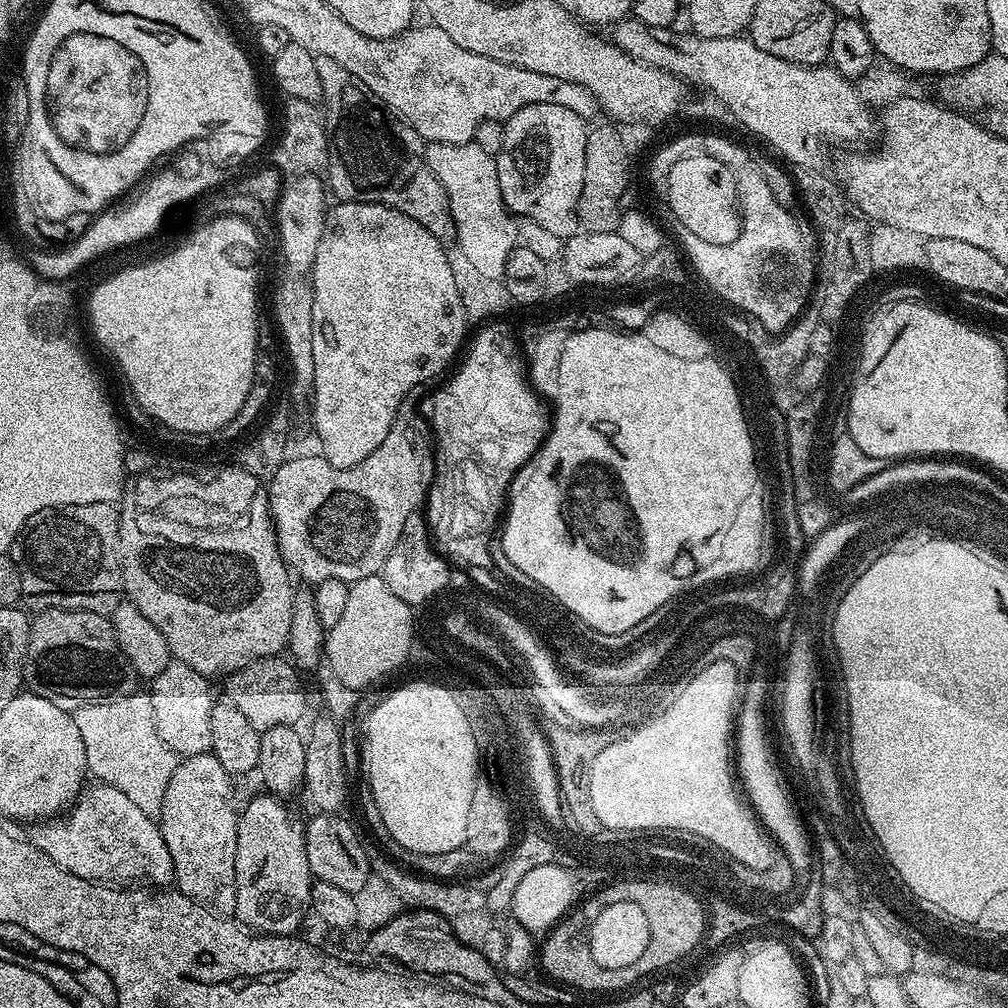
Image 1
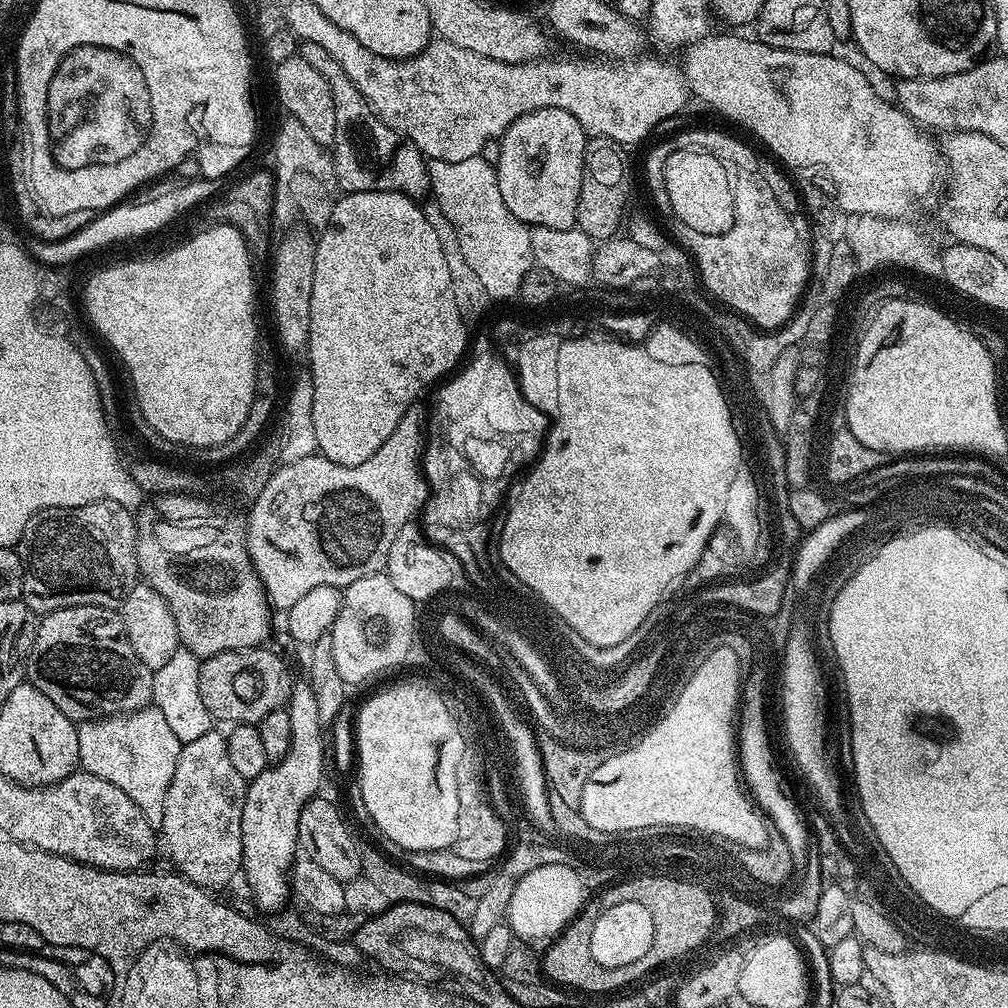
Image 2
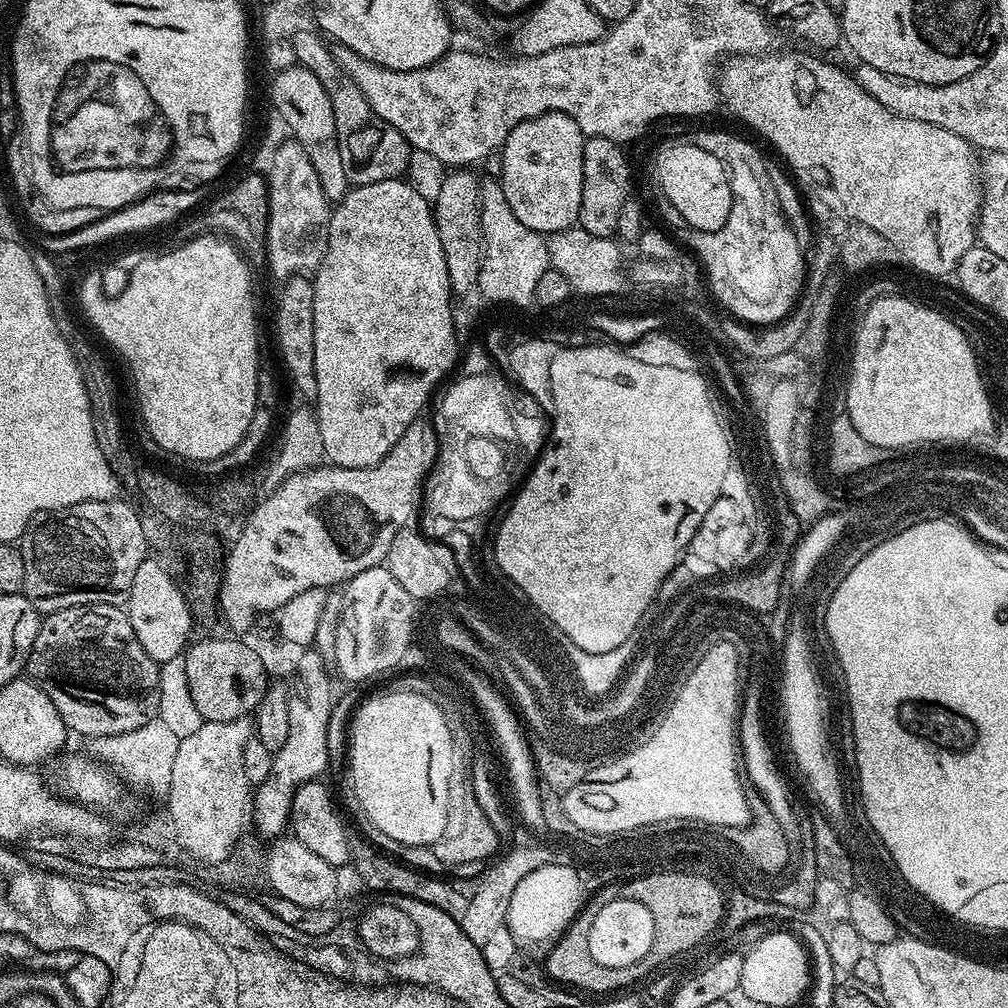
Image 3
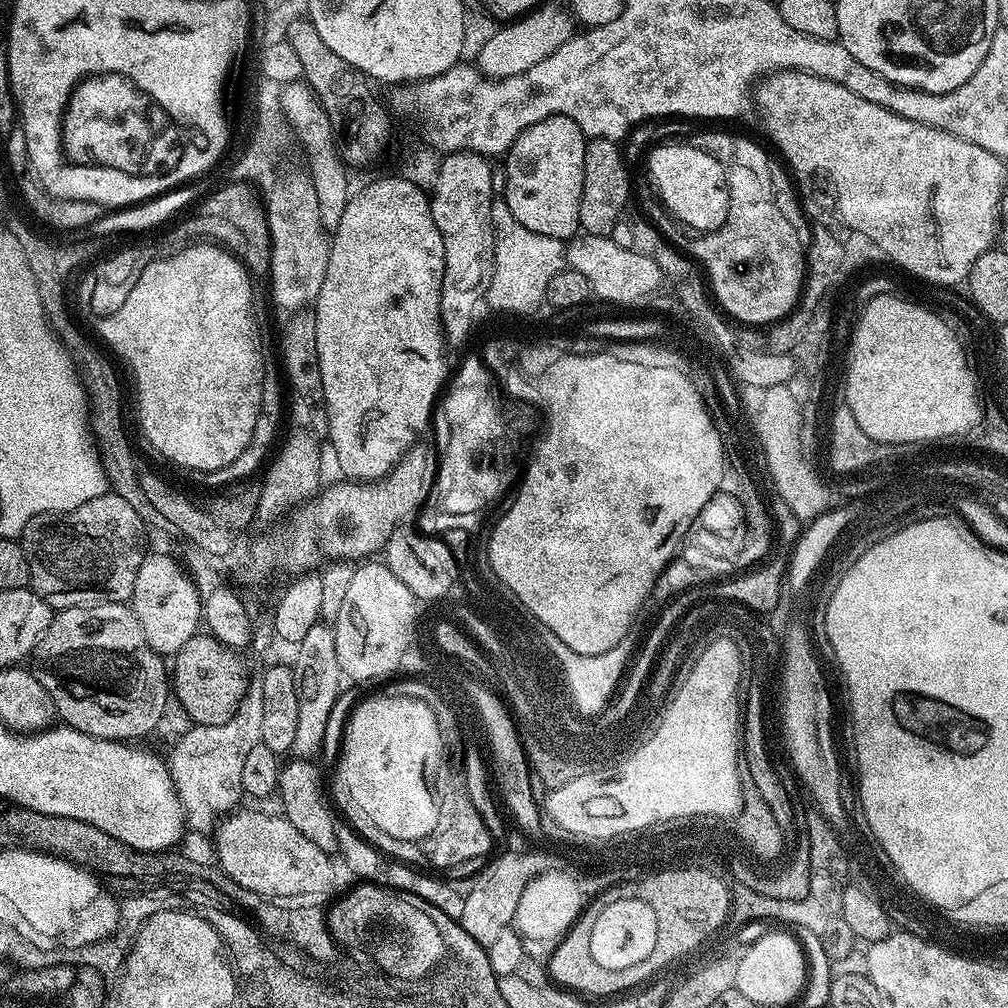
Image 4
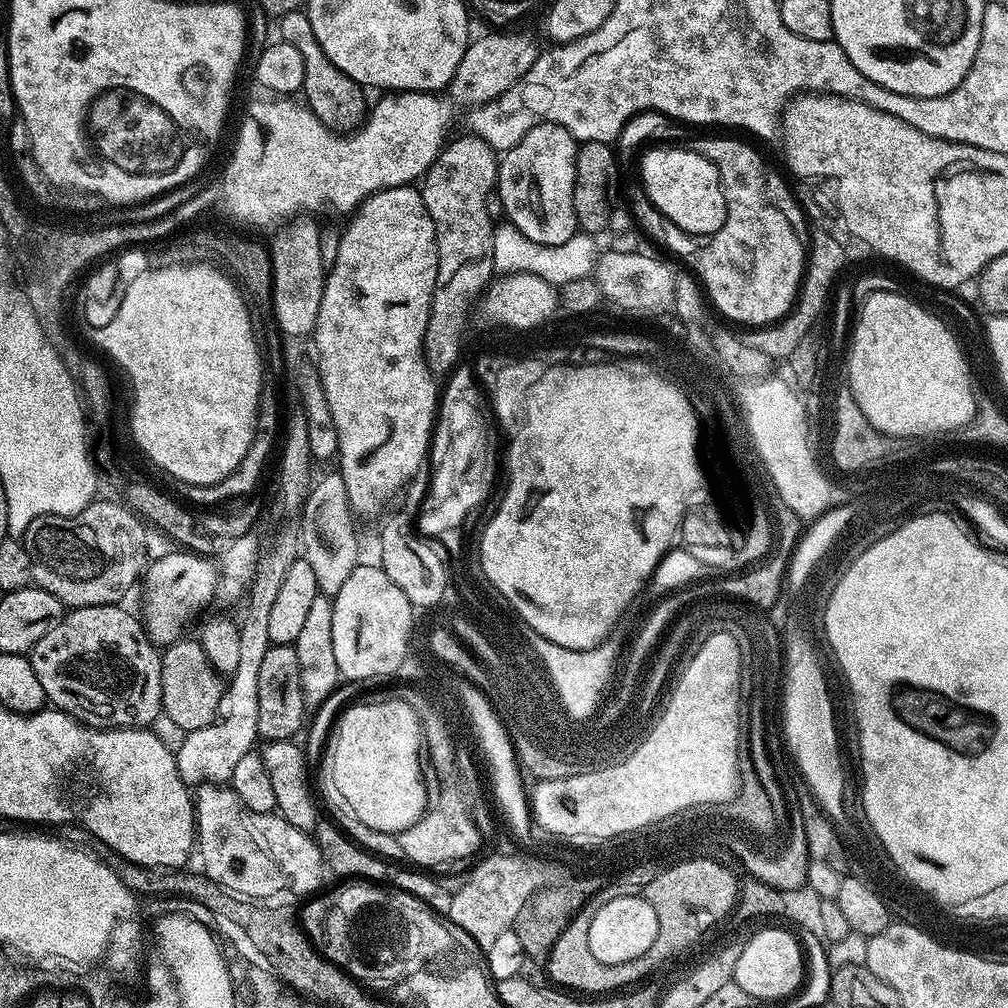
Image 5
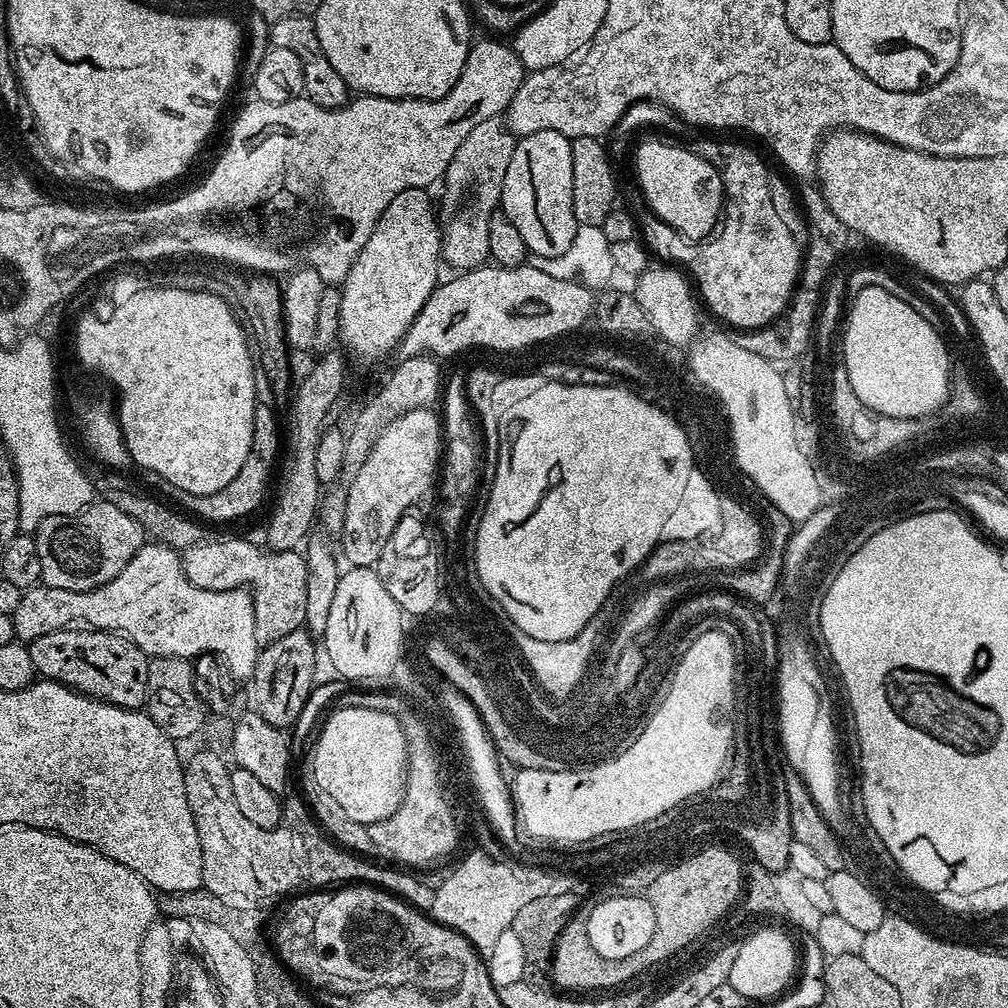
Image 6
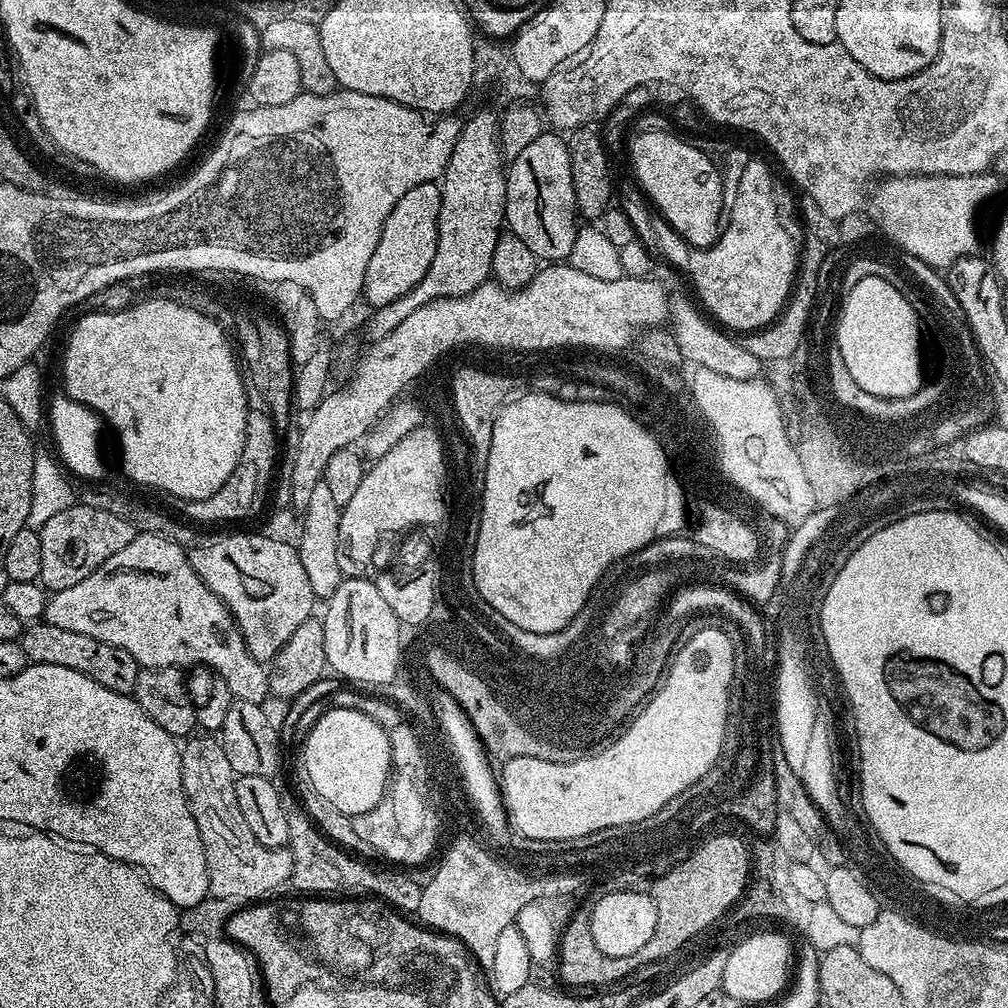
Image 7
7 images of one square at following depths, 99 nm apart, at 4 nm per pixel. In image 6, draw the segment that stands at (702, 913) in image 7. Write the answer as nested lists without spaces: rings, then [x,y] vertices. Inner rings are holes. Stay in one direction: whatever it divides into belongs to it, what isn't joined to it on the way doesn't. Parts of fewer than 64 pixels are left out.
[[[704,852],[704,856],[696,856],[688,864],[681,864],[680,868],[662,875],[657,880],[658,894],[654,896],[654,934],[650,934],[650,942],[638,950],[638,954],[630,954],[630,958],[602,958],[590,946],[586,934],[588,908],[577,907],[576,912],[562,926],[562,934],[558,934],[556,944],[552,947],[552,963],[550,965],[551,983],[557,989],[567,990],[572,994],[600,994],[603,988],[620,988],[623,984],[631,985],[636,980],[632,972],[640,976],[640,968],[644,964],[652,964],[652,960],[660,960],[660,956],[668,956],[668,952],[676,952],[680,944],[688,944],[700,928],[712,925],[712,920],[728,908],[728,900],[732,900],[732,892],[736,892],[736,860],[728,856],[728,852]],[[662,886],[670,890],[674,888],[674,896],[662,896]]]

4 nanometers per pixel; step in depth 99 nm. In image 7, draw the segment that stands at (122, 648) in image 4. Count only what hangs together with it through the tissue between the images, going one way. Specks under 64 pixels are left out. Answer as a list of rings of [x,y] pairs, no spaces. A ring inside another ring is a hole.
[[[43,622],[29,623],[20,635],[19,642],[33,664],[66,666],[70,670],[78,670],[94,678],[94,682],[106,686],[106,690],[125,694],[136,691],[140,664],[134,658],[130,658],[126,650],[118,650],[118,646],[110,646],[106,642],[98,642],[98,638],[86,638],[86,634],[74,634],[74,630],[62,630],[62,626]]]

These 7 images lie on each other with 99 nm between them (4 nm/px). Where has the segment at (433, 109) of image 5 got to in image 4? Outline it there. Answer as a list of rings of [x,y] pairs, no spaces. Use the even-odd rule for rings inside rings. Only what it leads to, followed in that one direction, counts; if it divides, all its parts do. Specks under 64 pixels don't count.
[[[541,6],[521,19],[497,27],[500,29],[481,46],[480,53],[477,54],[476,60],[474,59],[480,75],[494,80],[505,80],[507,76],[530,70],[530,66],[538,66],[542,58],[554,54],[554,50],[566,43],[574,34],[573,21],[569,13],[564,12]]]

